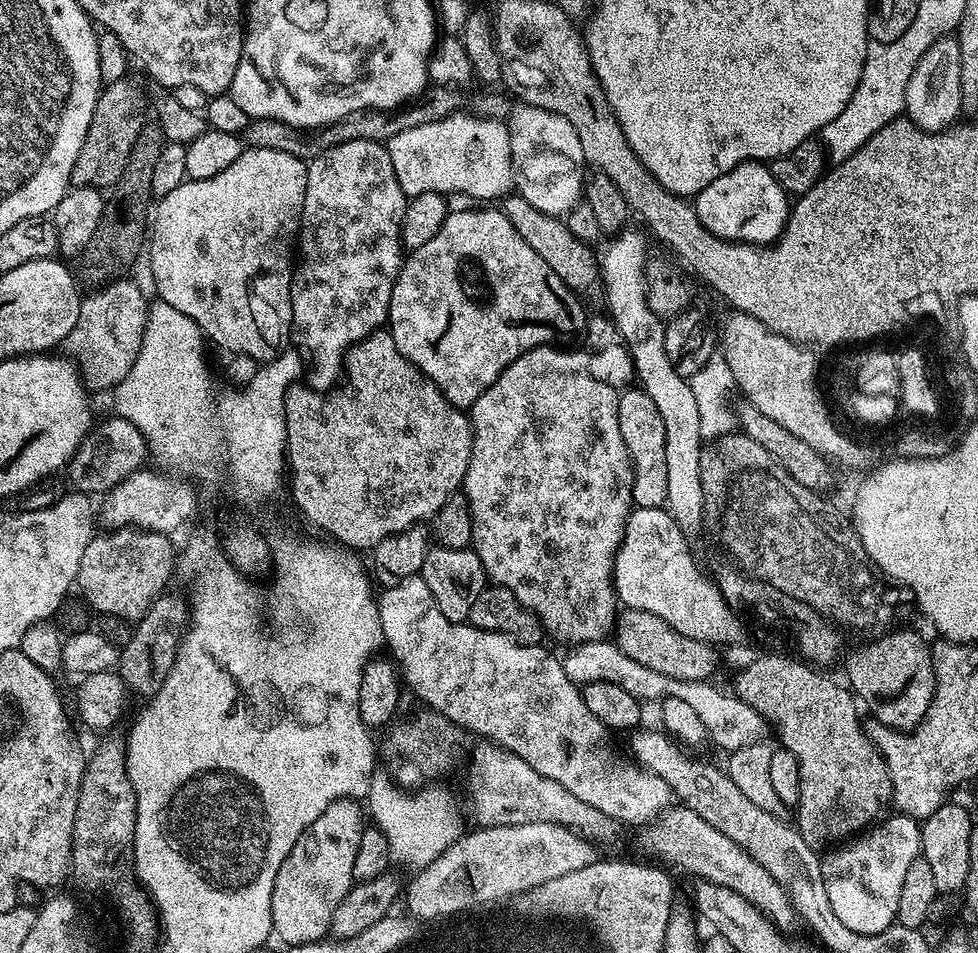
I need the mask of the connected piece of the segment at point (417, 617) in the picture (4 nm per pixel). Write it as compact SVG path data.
M420 575L407 576L389 583L384 593L379 593L376 610L380 615L380 625L387 651L392 651L399 675L403 683L421 700L421 705L444 716L461 730L470 731L476 738L497 744L508 752L513 752L522 762L534 766L540 776L558 782L586 802L594 810L602 810L621 825L636 824L647 826L657 819L673 803L672 788L662 782L662 778L649 774L633 763L624 763L620 756L612 756L604 745L606 729L586 707L583 691L566 678L563 663L556 660L544 646L522 646L506 634L478 630L467 622L455 624L438 610L430 594L430 586Z

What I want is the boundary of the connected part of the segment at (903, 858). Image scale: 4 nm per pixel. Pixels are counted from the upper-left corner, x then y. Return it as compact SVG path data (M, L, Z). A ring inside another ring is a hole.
M892 814L858 837L831 849L821 864L827 897L838 920L855 933L880 933L895 923L904 877L910 864L921 855L920 846L919 821L912 816Z

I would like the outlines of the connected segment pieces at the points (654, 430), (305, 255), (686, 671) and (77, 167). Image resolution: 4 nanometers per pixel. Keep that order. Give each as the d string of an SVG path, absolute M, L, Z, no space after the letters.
M633 386L621 395L618 406L618 422L622 430L622 438L628 447L632 459L632 503L638 508L663 508L668 502L666 490L666 428L662 426L662 416L658 414L658 406L654 406L654 398L646 394L643 388Z
M355 140L342 142L342 146L334 146L308 164L308 177L306 178L306 198L304 209L300 215L300 231L298 233L298 259L294 264L292 285L290 286L290 302L292 303L292 330L291 335L301 344L299 347L312 355L316 364L324 368L341 367L342 361L349 348L359 340L366 339L371 332L383 329L388 323L390 310L390 294L394 290L394 282L400 273L402 263L402 245L400 243L400 227L402 214L406 210L409 197L404 195L402 186L398 186L398 174L394 174L394 162L390 162L390 154L383 143L375 140Z
M624 608L617 615L614 643L622 650L622 654L626 654L626 658L634 658L634 662L642 662L642 666L650 666L650 670L658 670L658 674L670 678L708 680L716 672L717 649L713 645L707 640L678 634L678 630L662 622L658 614L650 614L646 610Z
M132 78L105 83L94 106L94 118L90 118L90 130L78 158L74 161L72 184L77 188L111 189L122 178L126 162L134 150L134 142L144 129L144 92Z

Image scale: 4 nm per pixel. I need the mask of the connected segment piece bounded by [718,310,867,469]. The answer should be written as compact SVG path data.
M735 310L729 311L727 314L729 316L724 320L724 329L719 329L718 332L718 344L726 362L729 363L735 387L739 394L741 392L744 395L743 399L747 403L753 404L758 410L762 410L762 414L766 414L766 418L778 422L778 426L790 430L790 434L794 434L794 438L802 438L802 442L806 442L806 446L814 446L814 450L818 450L821 456L829 461L837 460L844 468L863 469L867 462L867 454L857 451L857 448L852 447L847 440L836 435L836 432L829 428L828 420L825 419L824 408L821 407L815 390L818 373L816 373L816 360L811 356L813 353L803 344L795 344L792 340L782 338L782 334L774 334L774 330L762 326L762 322L758 322L758 318L750 318L750 314Z

